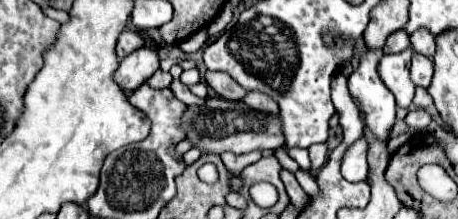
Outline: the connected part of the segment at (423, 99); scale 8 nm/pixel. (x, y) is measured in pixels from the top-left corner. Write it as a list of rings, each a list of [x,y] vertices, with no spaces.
[[[416,88],[416,96],[414,96],[414,106],[416,108],[430,108],[432,106],[432,98],[426,92],[426,88]]]

